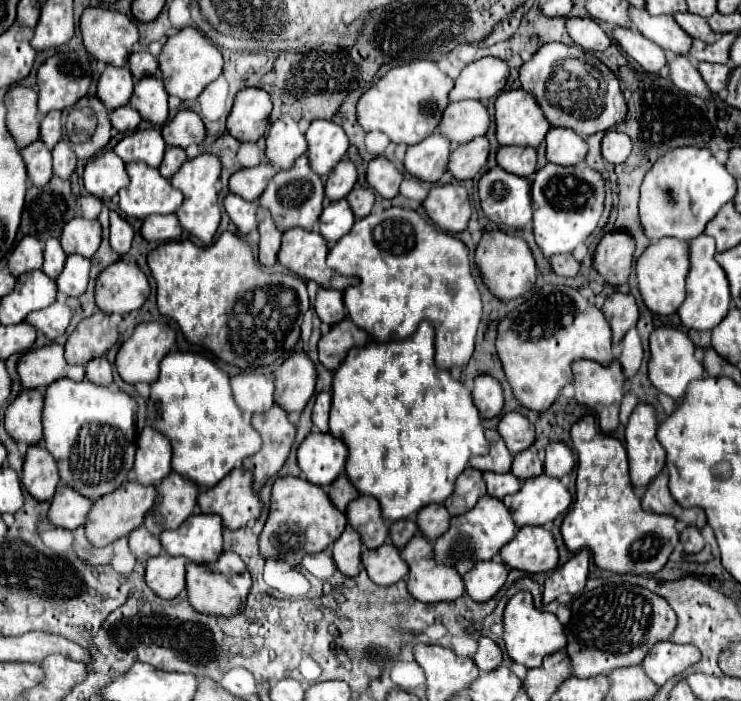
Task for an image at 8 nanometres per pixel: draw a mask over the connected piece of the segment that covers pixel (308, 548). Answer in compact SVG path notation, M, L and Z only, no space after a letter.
M284 476L272 486L272 504L268 522L260 534L260 554L264 558L282 558L296 566L306 554L322 552L328 548L346 528L346 516L334 508L328 494L308 480Z

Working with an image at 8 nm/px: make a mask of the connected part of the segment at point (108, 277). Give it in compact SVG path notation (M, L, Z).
M118 260L96 278L96 306L106 314L128 314L138 310L148 296L148 278L136 262Z

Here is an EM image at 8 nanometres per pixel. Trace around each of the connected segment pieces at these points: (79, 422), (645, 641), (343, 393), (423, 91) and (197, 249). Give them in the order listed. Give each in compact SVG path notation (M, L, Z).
M60 378L60 380L52 382L44 396L42 424L44 424L46 448L58 462L62 482L68 484L70 488L74 488L76 492L88 496L90 500L96 500L96 498L116 490L126 480L126 476L134 464L134 454L136 454L134 416L136 416L136 410L138 410L136 400L122 390L114 392L106 386L92 384L90 380L74 382L68 378Z
M620 582L620 584L604 584L590 592L582 592L572 602L572 618L566 624L566 638L568 638L568 658L572 662L572 674L578 678L592 678L598 674L608 674L614 668L624 666L638 666L648 650L660 642L668 640L676 628L676 614L662 596L652 594L640 586Z
M428 320L420 322L418 330L406 338L404 342L370 342L364 348L352 348L348 352L348 356L344 358L342 366L334 372L334 386L332 386L332 410L330 410L330 434L338 436L340 440L344 440L344 444L348 446L348 462L346 462L346 474L350 478L350 482L356 486L356 490L360 490L360 494L368 494L374 496L380 502L382 508L382 516L388 522L396 522L396 520L406 520L412 518L420 508L436 502L442 504L452 492L454 492L454 484L458 474L468 466L468 460L472 456L482 456L489 452L490 446L484 438L484 428L482 428L482 418L478 414L478 408L472 402L472 394L470 390L460 382L454 380L452 374L444 368L438 368L434 362L434 328Z
M414 60L392 68L358 100L358 122L370 130L384 132L394 144L418 144L428 138L440 124L442 112L448 106L448 94L454 80L446 76L432 60Z
M224 232L208 246L196 246L190 240L168 242L148 254L148 266L156 280L156 302L160 314L176 320L188 342L208 348L220 360L242 370L268 366L288 354L300 338L302 316L310 308L306 282L300 276L264 272L264 268L256 264L250 250L252 248L242 238L232 232Z

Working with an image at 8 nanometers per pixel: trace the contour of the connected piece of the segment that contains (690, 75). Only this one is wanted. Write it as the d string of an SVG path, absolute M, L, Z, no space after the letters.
M668 54L668 72L672 82L694 96L710 96L710 90L706 88L700 72L696 70L696 66L690 62L688 56L676 56L676 54Z

